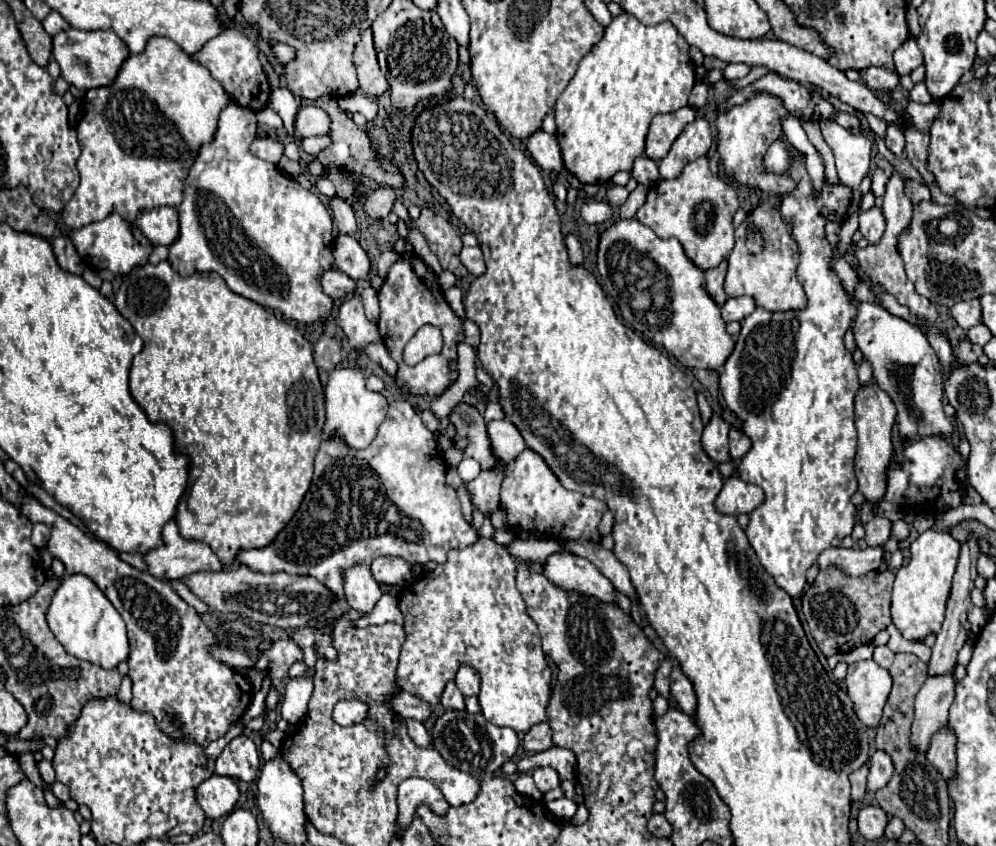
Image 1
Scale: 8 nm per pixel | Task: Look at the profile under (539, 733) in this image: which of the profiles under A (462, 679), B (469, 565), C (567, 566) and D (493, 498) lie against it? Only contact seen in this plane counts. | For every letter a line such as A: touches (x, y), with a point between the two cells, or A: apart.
A: apart
B: touches (533, 726)
C: apart
D: apart

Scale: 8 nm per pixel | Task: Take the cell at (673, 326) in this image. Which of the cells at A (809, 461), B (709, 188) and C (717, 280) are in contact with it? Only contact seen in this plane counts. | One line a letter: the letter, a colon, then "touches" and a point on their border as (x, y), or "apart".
A: touches (729, 355)
B: touches (670, 238)
C: touches (707, 290)

